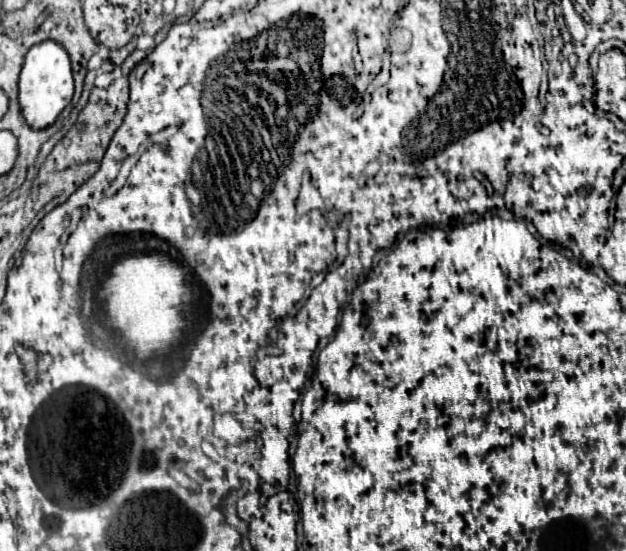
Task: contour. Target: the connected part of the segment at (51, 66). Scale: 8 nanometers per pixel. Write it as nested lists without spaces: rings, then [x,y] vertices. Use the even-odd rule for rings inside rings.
[[[51,39],[33,45],[25,55],[25,65],[21,69],[21,79],[19,79],[19,105],[25,121],[33,129],[49,127],[51,123],[55,123],[59,113],[71,103],[71,97],[73,97],[71,59],[63,49],[63,45]]]

